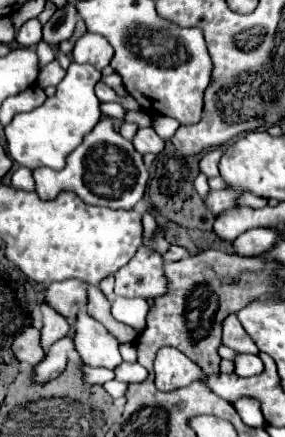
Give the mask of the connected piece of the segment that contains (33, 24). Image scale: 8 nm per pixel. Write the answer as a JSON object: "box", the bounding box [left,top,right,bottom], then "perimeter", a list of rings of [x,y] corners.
{"box":[16,18,42,46],"perimeter":[[[38,18],[34,20],[28,20],[16,34],[16,40],[22,44],[22,46],[34,46],[42,40],[42,24]]]}

